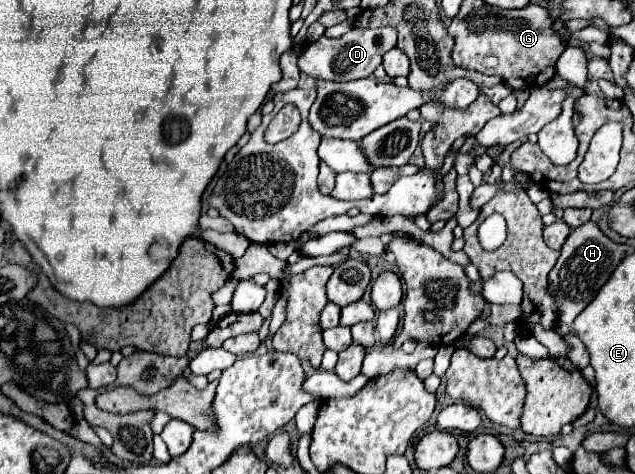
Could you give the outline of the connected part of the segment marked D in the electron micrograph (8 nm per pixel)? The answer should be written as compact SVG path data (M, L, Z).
M391 26L377 28L377 30L353 28L337 40L321 36L315 44L309 44L303 56L299 58L299 68L301 72L313 78L323 78L323 80L333 80L333 82L349 82L357 78L367 78L381 64L383 54L395 48L395 44L397 44L397 30Z

